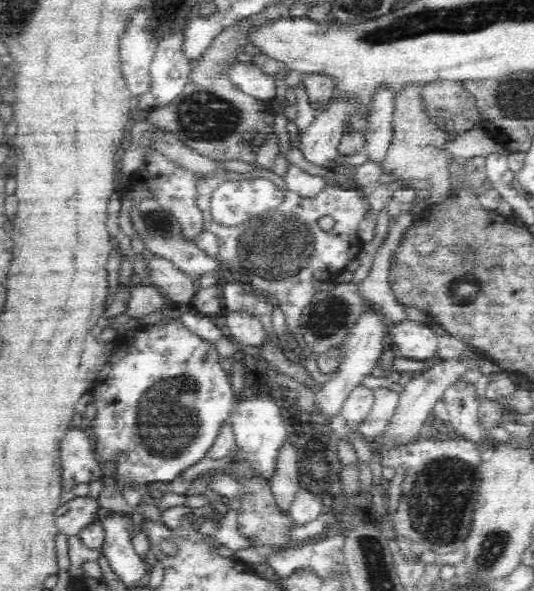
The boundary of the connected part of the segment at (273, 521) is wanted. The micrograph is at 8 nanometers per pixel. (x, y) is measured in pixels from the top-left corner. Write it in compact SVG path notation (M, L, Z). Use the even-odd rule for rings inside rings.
M238 456L231 463L228 463L226 469L209 469L204 471L201 475L196 477L191 483L191 487L187 495L203 495L208 490L212 490L212 480L216 476L232 476L238 480L240 484L240 508L237 510L237 529L242 538L249 542L251 547L260 547L262 545L269 545L274 549L284 550L288 547L296 547L299 545L296 541L293 542L289 532L297 525L290 516L290 509L280 510L277 507L271 488L269 487L269 480L262 477L251 465L245 461L241 456Z

